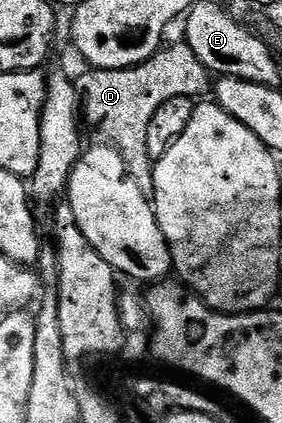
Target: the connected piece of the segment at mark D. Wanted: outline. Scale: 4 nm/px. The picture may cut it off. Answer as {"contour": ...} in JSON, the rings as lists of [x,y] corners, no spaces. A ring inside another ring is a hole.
{"contour":[[[178,41],[169,47],[163,46],[154,52],[153,55],[133,64],[124,67],[111,67],[109,69],[90,69],[90,72],[80,81],[80,99],[84,104],[84,119],[90,123],[95,123],[103,131],[105,138],[122,155],[124,165],[140,185],[140,193],[150,197],[154,194],[154,163],[152,155],[150,159],[150,143],[146,140],[148,136],[148,124],[154,118],[156,101],[165,100],[170,97],[173,91],[186,91],[189,87],[194,87],[197,83],[202,83],[208,78],[208,72],[203,67],[202,62],[196,57],[196,53],[185,42]]]}

